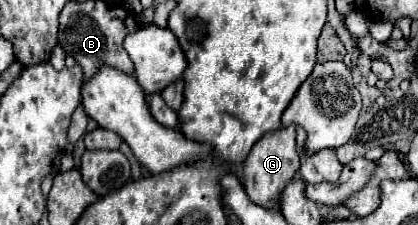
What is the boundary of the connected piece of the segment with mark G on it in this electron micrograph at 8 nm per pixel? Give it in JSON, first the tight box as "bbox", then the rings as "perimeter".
{"bbox":[243,125,297,207],"perimeter":[[[295,125],[279,127],[267,135],[263,135],[253,149],[249,151],[247,159],[243,161],[243,175],[245,175],[245,191],[253,203],[263,207],[279,205],[279,195],[285,183],[297,173],[297,153],[295,153]]]}

